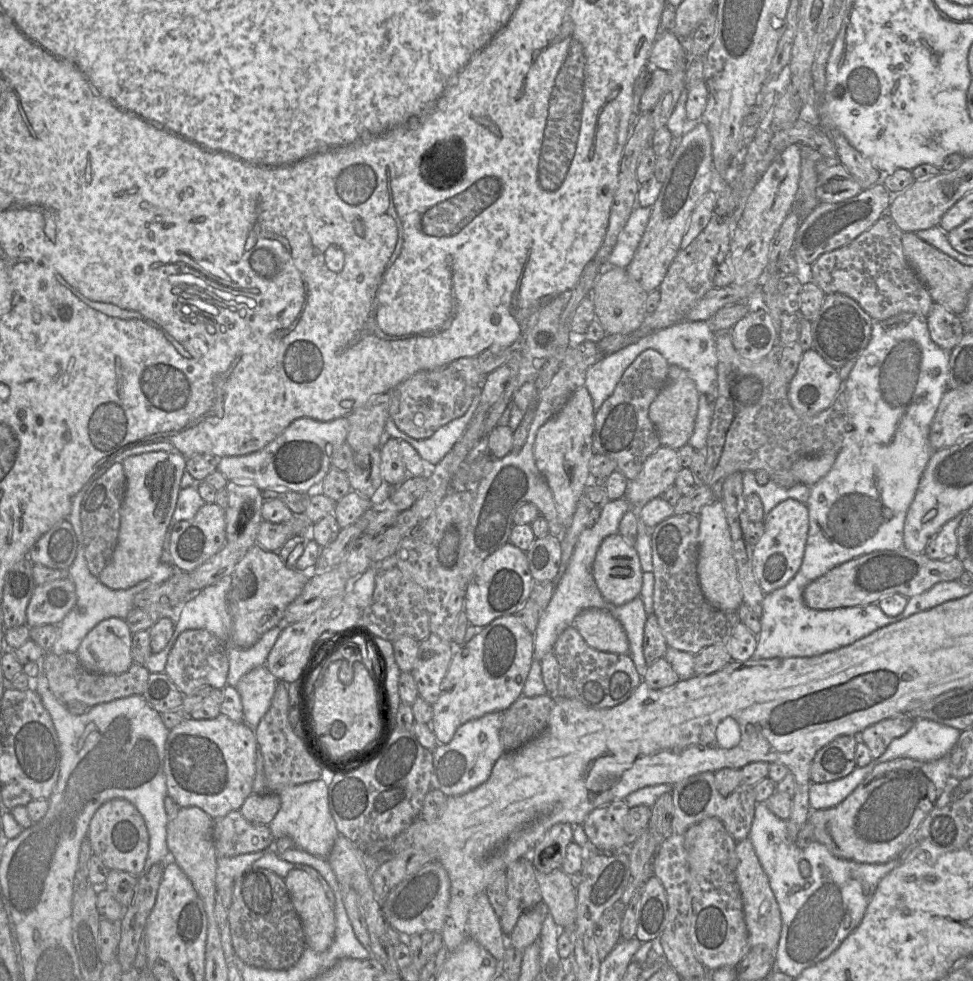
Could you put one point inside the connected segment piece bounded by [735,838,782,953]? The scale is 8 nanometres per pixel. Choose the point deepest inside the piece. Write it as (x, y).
(762, 916)

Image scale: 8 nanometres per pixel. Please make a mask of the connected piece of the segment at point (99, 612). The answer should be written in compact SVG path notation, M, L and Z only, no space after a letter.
M80 489L75 495L70 513L67 519L70 521L78 541L76 557L69 567L69 578L74 582L76 589L76 605L68 612L62 622L58 625L58 638L52 646L50 652L56 655L72 652L76 653L85 636L102 620L110 617L125 619L129 612L135 607L134 597L141 591L159 585L173 576L176 569L172 564L160 562L154 573L146 580L128 589L114 590L105 586L98 577L91 574L85 559L84 535L80 521L80 506L82 499L88 489Z

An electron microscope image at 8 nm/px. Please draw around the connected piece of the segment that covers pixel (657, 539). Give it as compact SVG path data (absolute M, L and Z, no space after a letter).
M673 515L659 523L651 536L654 575L653 614L667 646L693 655L714 644L725 644L738 623L737 611L720 611L705 599L697 575L699 517Z

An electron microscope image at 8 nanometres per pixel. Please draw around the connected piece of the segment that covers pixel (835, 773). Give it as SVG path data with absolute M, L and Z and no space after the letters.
M842 735L819 749L810 766L811 783L826 783L850 774L855 768L858 736Z

